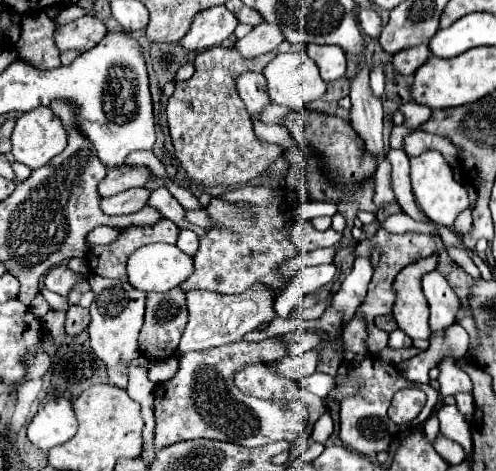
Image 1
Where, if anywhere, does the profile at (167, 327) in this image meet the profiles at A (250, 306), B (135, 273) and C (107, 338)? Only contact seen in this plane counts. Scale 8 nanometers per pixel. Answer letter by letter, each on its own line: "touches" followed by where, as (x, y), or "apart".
A: touches (185, 325)
B: touches (163, 292)
C: touches (142, 324)

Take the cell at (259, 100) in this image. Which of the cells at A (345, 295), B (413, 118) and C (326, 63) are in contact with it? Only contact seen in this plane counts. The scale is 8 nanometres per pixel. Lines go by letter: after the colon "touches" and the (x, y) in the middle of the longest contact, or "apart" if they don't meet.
A: apart
B: apart
C: apart

